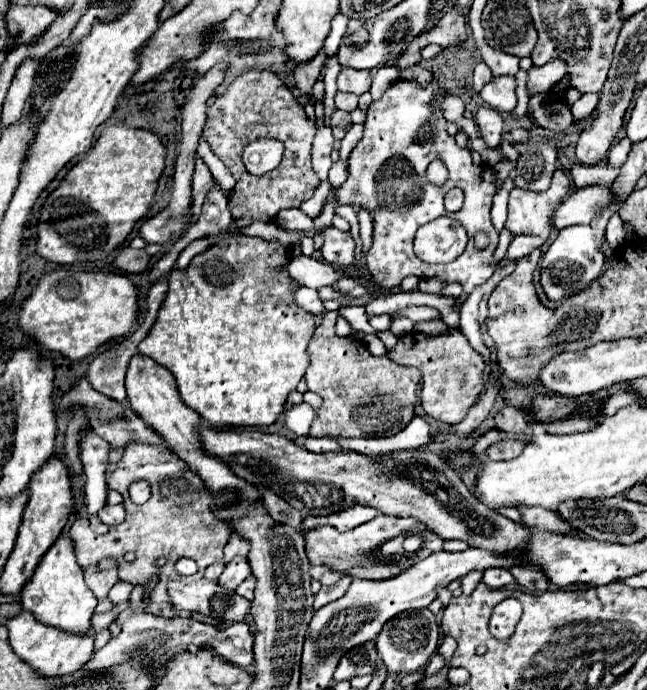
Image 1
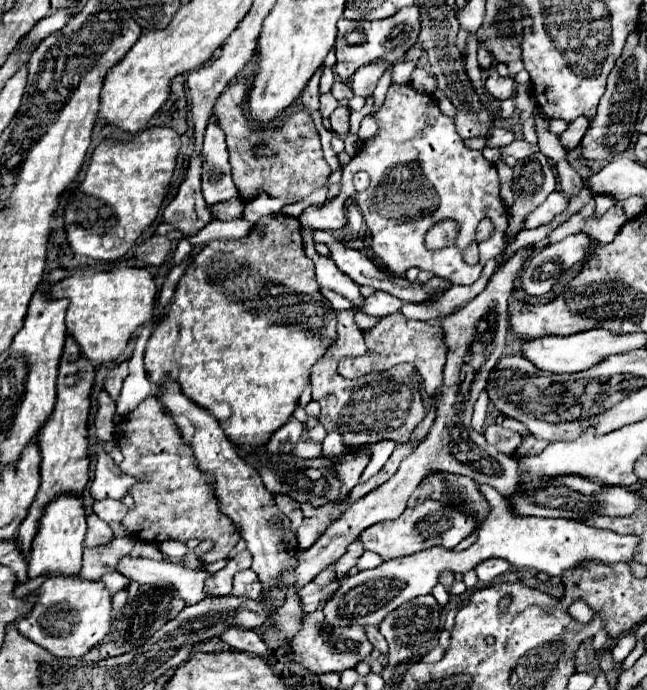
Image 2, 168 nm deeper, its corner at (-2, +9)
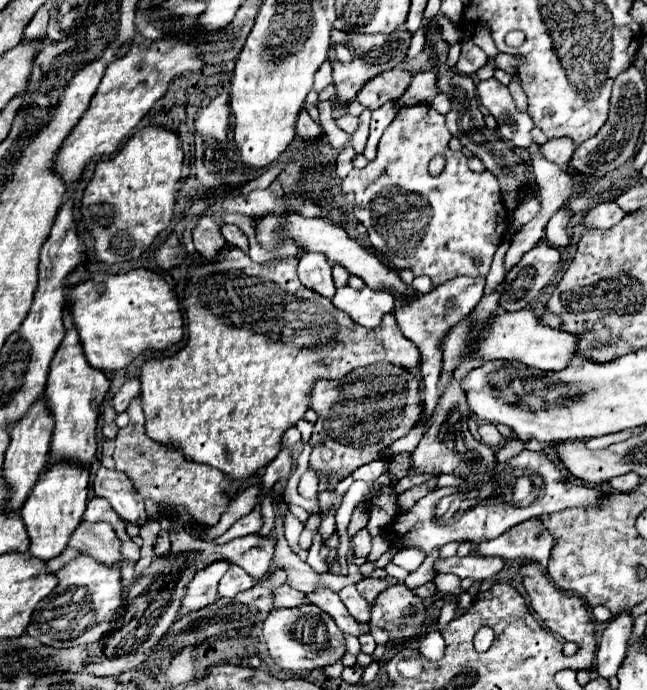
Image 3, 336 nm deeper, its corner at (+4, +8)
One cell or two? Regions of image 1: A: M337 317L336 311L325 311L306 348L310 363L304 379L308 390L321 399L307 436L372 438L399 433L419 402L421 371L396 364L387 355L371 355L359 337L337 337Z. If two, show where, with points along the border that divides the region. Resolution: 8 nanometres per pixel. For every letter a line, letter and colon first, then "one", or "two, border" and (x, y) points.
A: one

